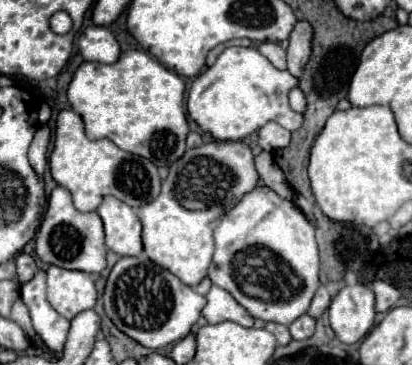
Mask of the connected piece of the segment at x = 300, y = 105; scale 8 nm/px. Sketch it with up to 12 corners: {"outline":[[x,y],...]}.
{"outline":[[299,88],[289,94],[295,112],[305,112],[305,96]]}

